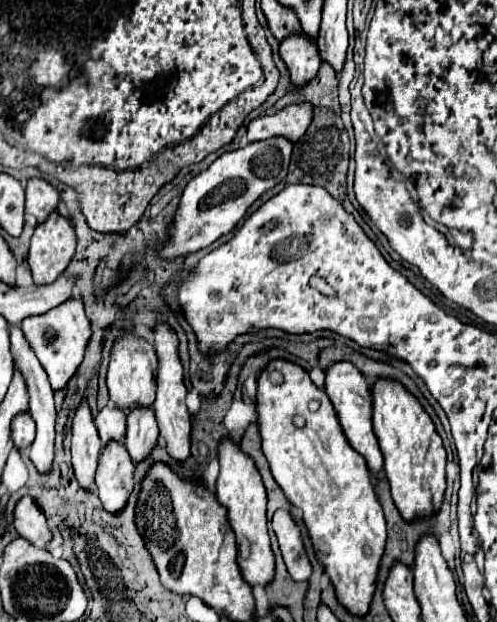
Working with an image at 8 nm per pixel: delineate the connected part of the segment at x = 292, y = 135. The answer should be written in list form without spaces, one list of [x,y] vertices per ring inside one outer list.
[[[306,103],[284,107],[282,111],[270,117],[258,117],[248,125],[248,143],[264,141],[270,137],[284,137],[290,143],[296,143],[310,125],[312,109]]]

